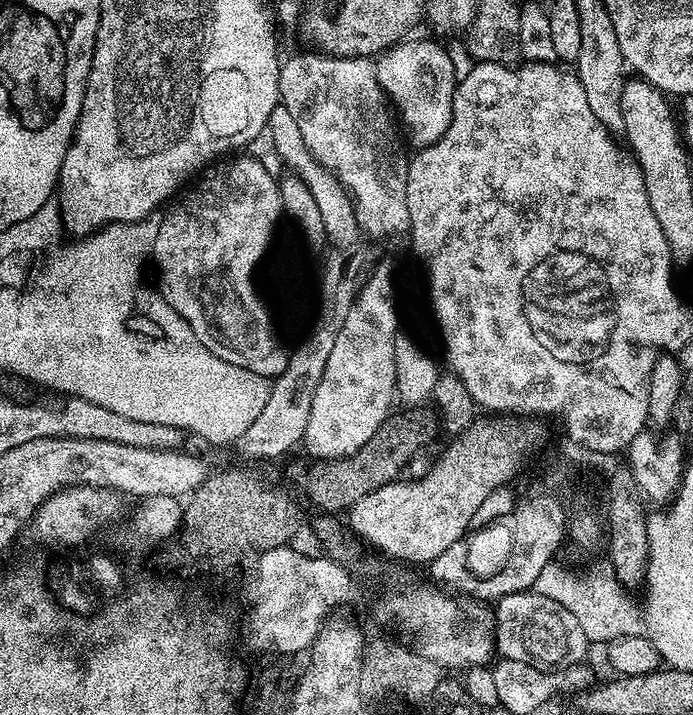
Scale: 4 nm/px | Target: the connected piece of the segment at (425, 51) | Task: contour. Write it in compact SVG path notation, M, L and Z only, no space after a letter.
M409 38L393 44L376 60L376 73L385 96L408 132L415 149L432 145L446 132L452 121L453 94L458 79L449 51L428 40Z

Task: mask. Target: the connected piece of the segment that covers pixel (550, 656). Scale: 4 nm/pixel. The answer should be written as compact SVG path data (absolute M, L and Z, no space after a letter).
M535 590L501 596L492 616L495 649L503 657L530 663L543 669L563 669L581 663L590 648L585 632L576 626L573 615L560 603Z

